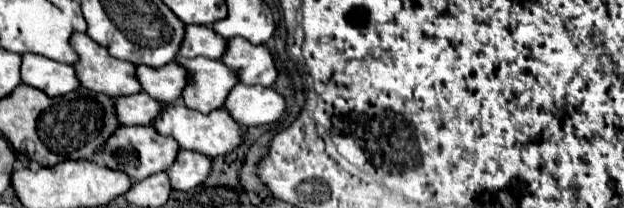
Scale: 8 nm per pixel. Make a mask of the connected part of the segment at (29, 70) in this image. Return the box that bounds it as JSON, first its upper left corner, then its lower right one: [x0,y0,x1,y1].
[21,53,81,97]

